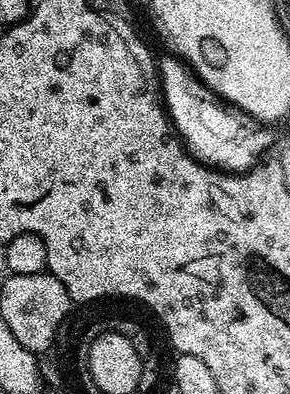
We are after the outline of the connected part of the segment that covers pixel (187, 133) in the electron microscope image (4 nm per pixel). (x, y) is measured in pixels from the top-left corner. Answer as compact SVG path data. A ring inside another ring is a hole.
M160 56L157 61L157 72L161 78L161 97L171 124L187 146L188 153L204 165L228 173L241 173L255 168L264 156L262 153L271 145L271 129L256 117L228 107L178 56L170 56Z

